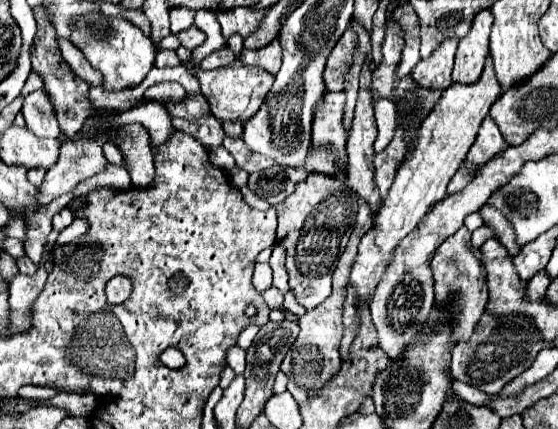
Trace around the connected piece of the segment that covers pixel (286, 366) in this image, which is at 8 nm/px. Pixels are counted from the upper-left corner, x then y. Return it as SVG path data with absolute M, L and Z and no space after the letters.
M363 202L359 206L359 212L357 212L357 224L355 224L355 228L353 228L353 232L349 236L349 244L347 244L345 252L341 254L341 258L337 262L337 268L335 268L335 274L333 274L333 292L331 292L331 296L319 308L313 308L305 316L299 318L301 332L299 332L295 344L291 346L291 350L287 352L287 356L285 356L283 364L281 364L281 370L289 376L287 390L293 394L297 404L307 402L307 398L311 394L317 394L321 390L321 386L335 374L335 370L341 364L341 358L339 358L339 344L341 344L341 338L343 338L341 314L343 314L343 300L345 300L345 294L347 294L347 278L349 278L351 266L355 262L357 246L359 246L363 234L367 234L367 230L371 230L371 226L373 226L371 208L367 206L367 202Z

